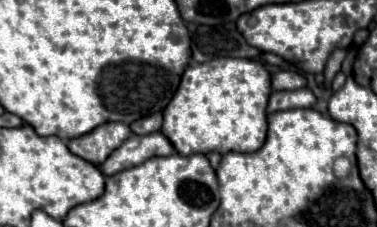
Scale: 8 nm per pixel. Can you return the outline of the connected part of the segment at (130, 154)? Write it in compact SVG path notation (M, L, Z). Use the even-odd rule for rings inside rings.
M154 132L148 136L132 134L102 164L98 164L98 168L102 174L110 176L120 170L138 166L152 156L170 156L170 154L174 154L174 146L170 144L170 140L164 134L160 134L160 132Z

